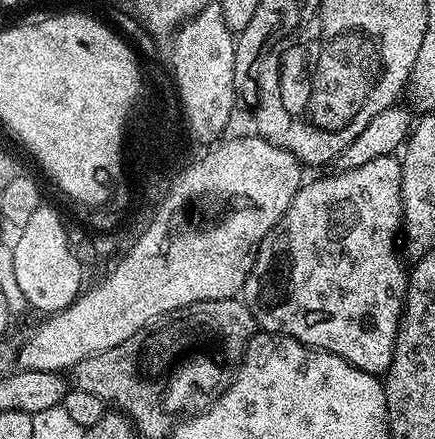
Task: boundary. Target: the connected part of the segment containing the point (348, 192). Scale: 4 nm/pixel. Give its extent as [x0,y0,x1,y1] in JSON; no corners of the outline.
[242,155,410,377]

